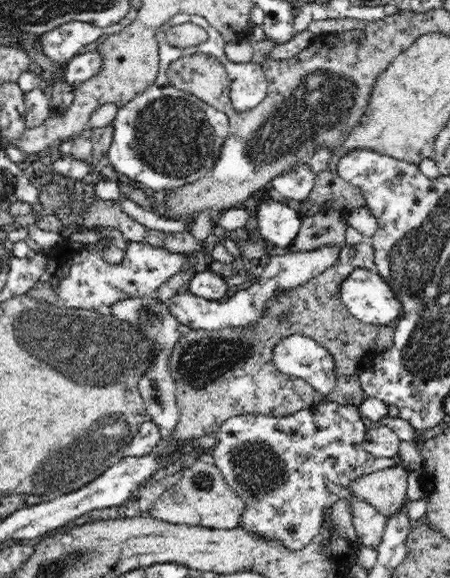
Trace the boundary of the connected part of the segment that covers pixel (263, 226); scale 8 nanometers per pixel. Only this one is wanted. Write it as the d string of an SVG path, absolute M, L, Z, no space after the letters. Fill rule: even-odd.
M265 195L256 205L259 238L273 250L286 250L297 237L302 218L286 201Z

